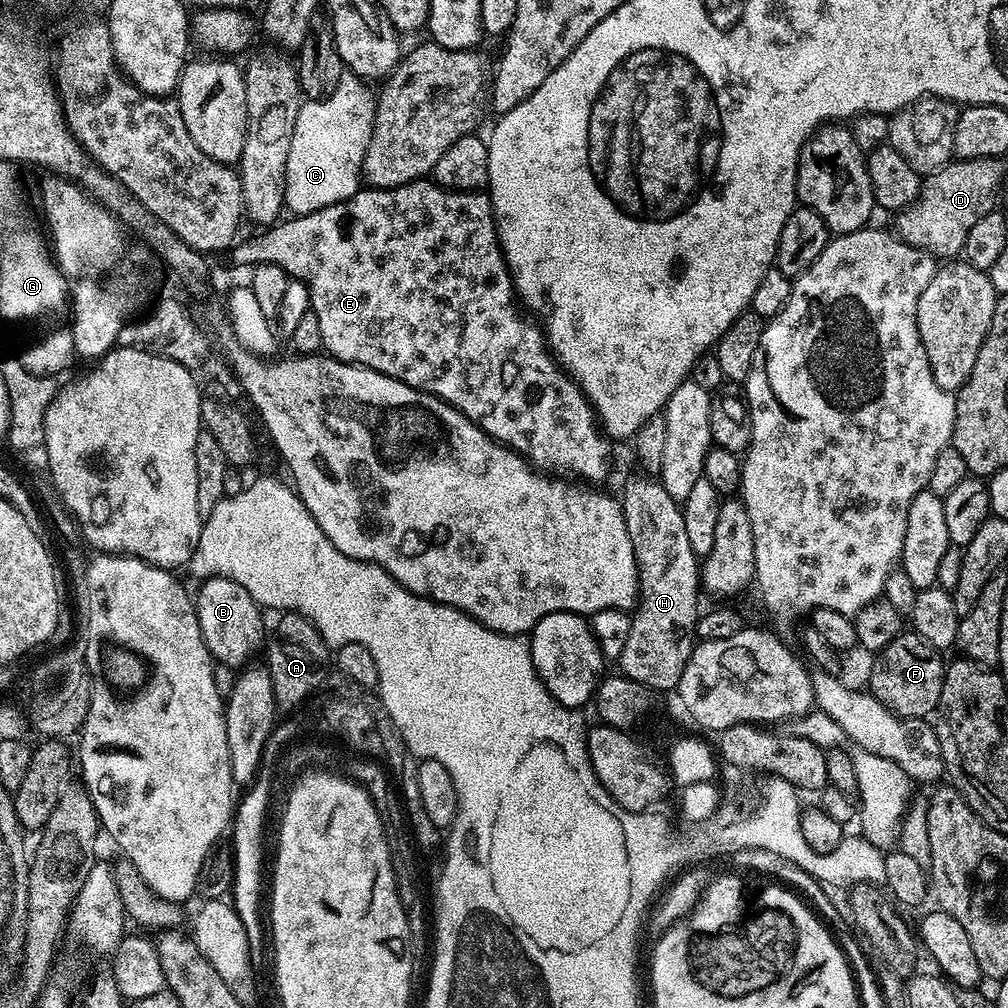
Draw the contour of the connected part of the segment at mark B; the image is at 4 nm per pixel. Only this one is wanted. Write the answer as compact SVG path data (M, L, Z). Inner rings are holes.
M221 575L209 576L201 584L204 585L194 592L194 603L198 626L202 630L202 638L206 642L208 652L216 664L243 669L259 648L261 651L266 640L264 620L260 617L262 609L254 602L254 598L250 598L250 594L246 594L242 586L238 586L238 582L230 578Z

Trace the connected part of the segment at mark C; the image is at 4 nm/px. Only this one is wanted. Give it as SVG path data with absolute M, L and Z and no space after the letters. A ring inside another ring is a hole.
M346 70L331 96L301 103L286 158L284 202L291 215L317 212L348 200L361 189L365 152L375 124L375 101L367 88L365 81Z

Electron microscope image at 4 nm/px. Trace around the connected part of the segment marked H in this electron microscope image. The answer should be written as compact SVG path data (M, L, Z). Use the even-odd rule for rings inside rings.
M639 475L625 482L622 495L626 534L630 534L630 546L634 546L638 566L640 598L631 613L630 638L626 638L618 667L634 682L660 693L671 688L673 691L679 685L694 647L698 619L696 595L702 592L701 561L690 550L683 507L666 494L659 479Z

